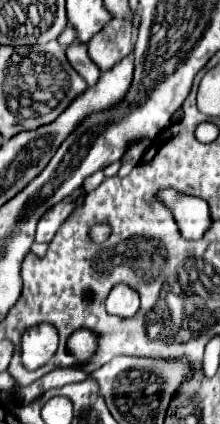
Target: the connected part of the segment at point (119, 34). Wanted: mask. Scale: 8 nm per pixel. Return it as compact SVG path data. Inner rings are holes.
M110 20L88 42L88 56L104 72L130 52L130 38L132 38L132 22Z

